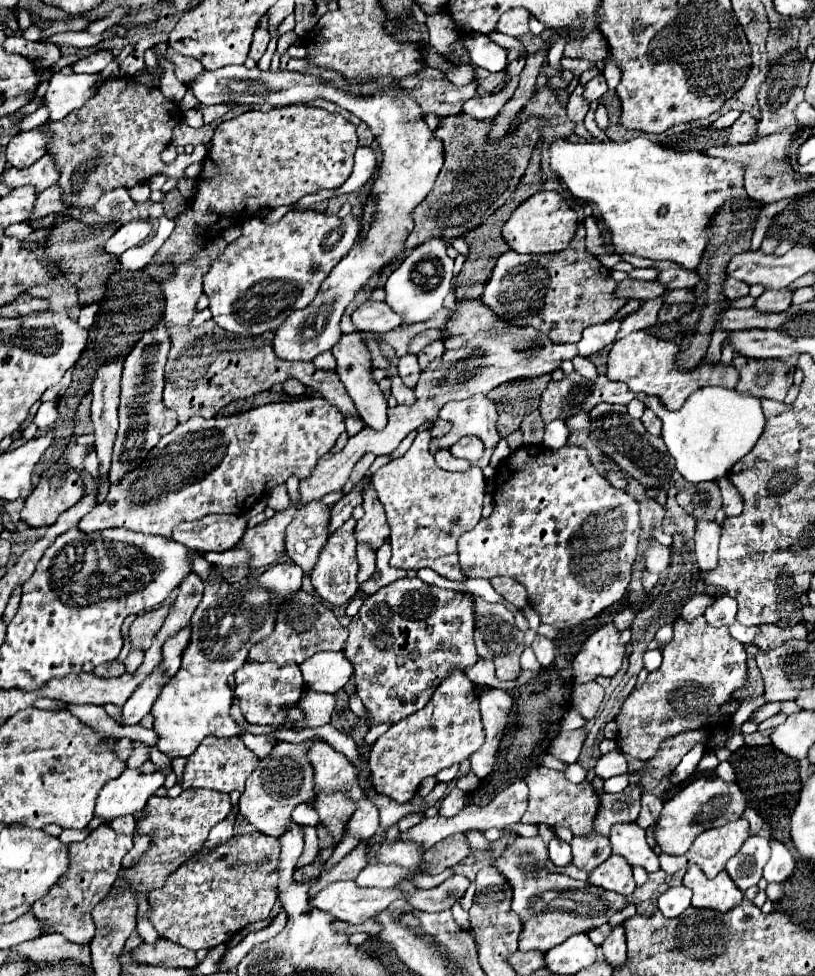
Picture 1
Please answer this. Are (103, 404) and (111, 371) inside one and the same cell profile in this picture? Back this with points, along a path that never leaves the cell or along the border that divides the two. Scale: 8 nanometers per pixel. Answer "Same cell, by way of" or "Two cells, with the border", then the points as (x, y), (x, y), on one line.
Same cell, by way of (108, 390)

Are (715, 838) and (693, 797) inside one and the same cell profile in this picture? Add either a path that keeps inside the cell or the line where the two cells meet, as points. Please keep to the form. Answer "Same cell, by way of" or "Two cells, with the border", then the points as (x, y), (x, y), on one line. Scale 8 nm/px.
Two cells, with the border (661, 854), (671, 856), (684, 855), (684, 853), (690, 850), (692, 843), (695, 843), (696, 837), (704, 833), (704, 831), (721, 827), (742, 818)

